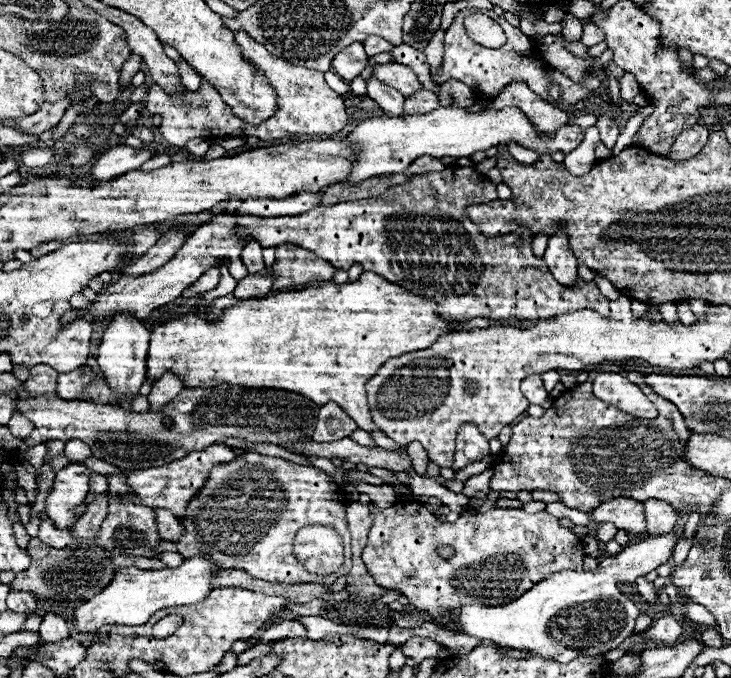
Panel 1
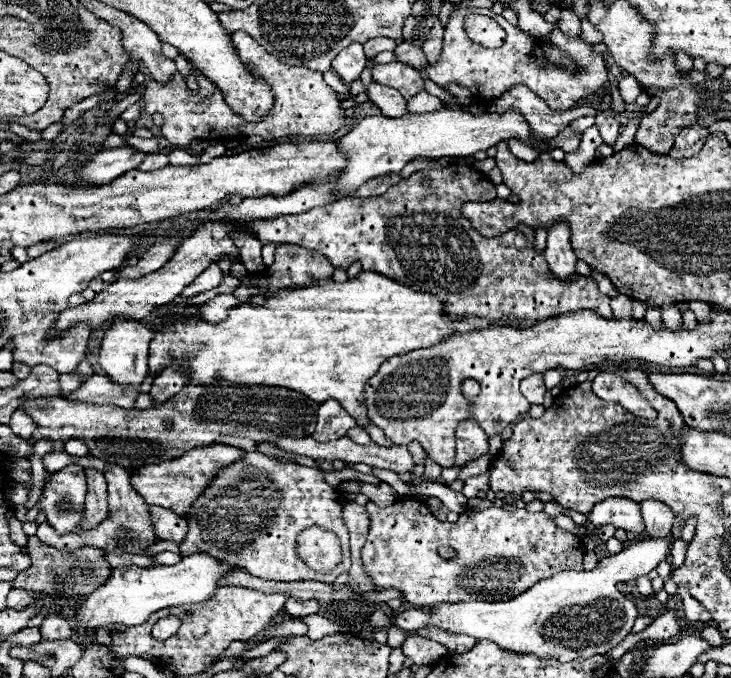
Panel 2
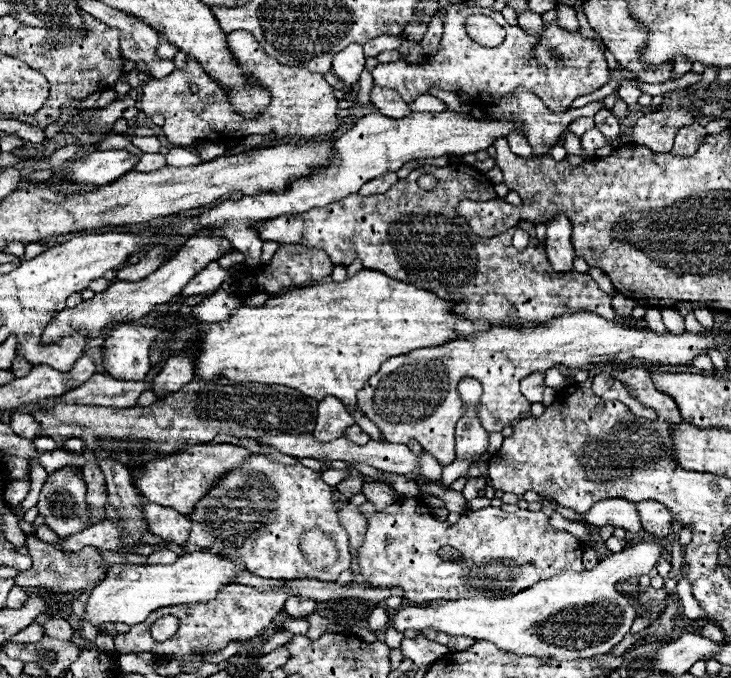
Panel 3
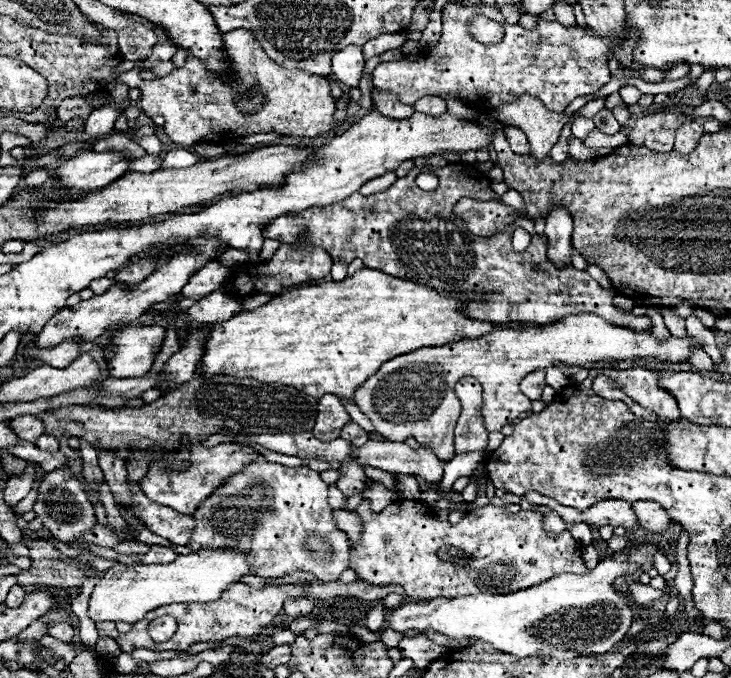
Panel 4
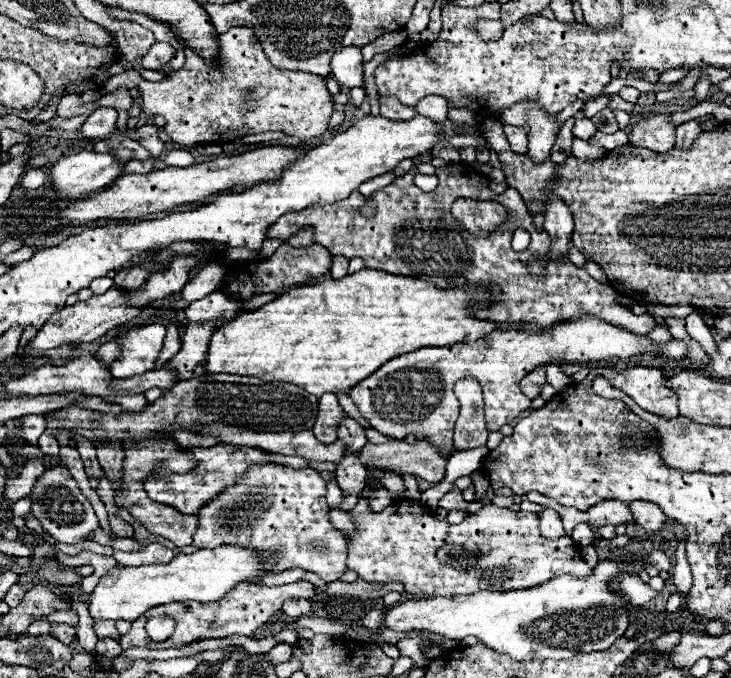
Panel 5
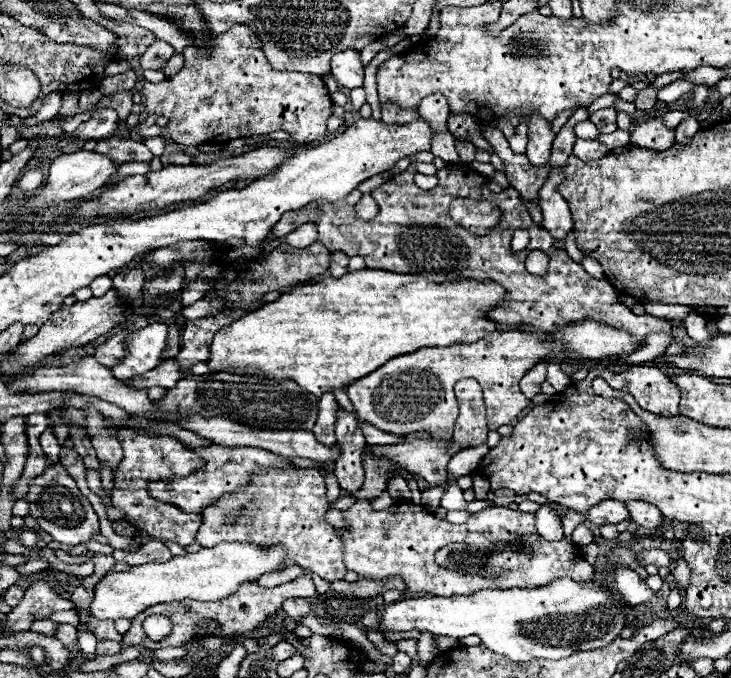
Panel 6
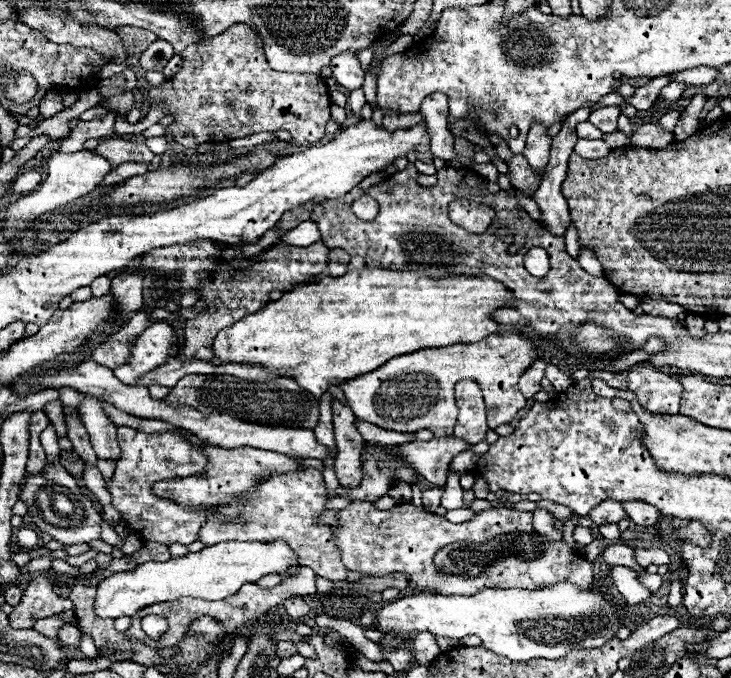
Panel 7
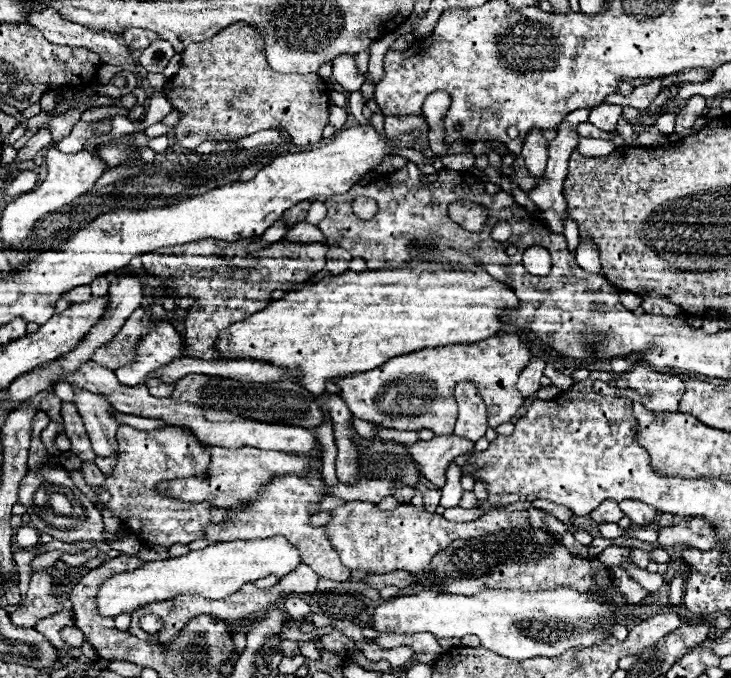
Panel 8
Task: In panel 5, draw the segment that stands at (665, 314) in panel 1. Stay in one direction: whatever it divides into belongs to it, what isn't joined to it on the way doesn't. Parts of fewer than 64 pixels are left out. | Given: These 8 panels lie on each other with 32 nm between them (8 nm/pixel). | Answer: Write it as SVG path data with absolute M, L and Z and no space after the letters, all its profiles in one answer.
M668 317L664 319L665 324L668 326L669 332L673 338L676 339L689 339L689 335L685 328L685 320L674 317Z

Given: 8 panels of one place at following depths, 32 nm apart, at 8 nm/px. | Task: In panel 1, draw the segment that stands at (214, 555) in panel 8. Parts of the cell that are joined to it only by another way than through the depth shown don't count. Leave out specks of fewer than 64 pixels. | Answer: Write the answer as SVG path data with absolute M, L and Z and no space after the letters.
M194 558L194 560L184 560L182 566L178 568L166 568L166 570L140 570L140 568L120 568L116 572L116 578L104 592L96 594L96 598L84 602L80 608L74 612L74 632L82 634L94 634L100 628L108 624L118 624L118 626L140 626L146 624L148 618L162 610L162 608L172 608L172 606L184 606L184 604L194 604L196 600L202 600L208 596L208 590L212 590L212 576L216 568L212 566L210 560L206 558Z

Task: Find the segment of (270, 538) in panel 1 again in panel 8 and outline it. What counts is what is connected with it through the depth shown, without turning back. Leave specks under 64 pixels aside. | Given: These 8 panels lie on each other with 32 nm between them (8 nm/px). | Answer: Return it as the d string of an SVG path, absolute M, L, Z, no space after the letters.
M310 470L304 476L282 476L272 478L260 492L254 502L240 502L238 506L226 508L228 516L224 524L210 524L204 528L204 540L208 542L226 542L226 540L262 540L272 536L284 536L294 548L300 550L302 564L308 564L318 576L344 582L350 576L350 570L342 566L338 552L330 544L326 528L310 526L310 516L318 514L320 500L324 494L324 480L320 480L320 472Z

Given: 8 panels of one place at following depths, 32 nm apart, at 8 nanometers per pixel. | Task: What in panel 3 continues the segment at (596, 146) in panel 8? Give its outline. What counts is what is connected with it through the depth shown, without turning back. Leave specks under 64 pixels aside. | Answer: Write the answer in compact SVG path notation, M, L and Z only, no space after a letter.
M568 132L564 136L564 140L558 140L558 144L562 144L568 154L580 154L580 138L576 134L572 134L572 132Z

